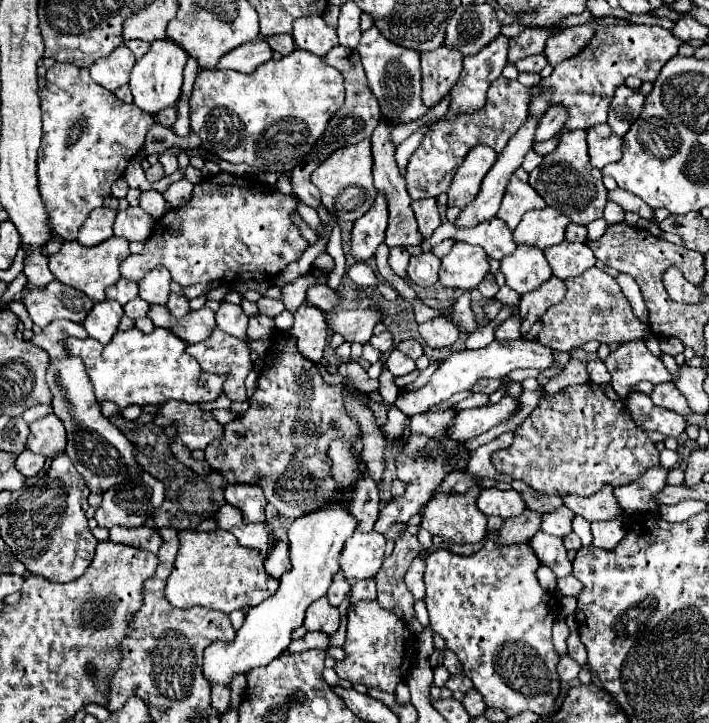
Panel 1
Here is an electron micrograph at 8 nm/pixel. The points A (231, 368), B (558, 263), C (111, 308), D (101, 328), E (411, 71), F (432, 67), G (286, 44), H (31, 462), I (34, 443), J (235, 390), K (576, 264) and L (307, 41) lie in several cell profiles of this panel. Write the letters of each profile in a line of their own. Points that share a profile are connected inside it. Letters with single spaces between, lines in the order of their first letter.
A J
B K
C D
E
F
G
H
I
L

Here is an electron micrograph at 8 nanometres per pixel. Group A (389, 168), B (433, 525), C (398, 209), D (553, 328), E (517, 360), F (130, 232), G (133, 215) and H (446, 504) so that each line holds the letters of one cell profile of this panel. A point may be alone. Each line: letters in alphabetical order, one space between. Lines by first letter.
A C
B H
D
E
F G

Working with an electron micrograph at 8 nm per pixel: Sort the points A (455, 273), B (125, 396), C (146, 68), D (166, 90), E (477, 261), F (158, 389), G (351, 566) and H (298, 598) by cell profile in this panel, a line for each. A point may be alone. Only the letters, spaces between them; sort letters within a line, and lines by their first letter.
A E
B F
C D
G
H

